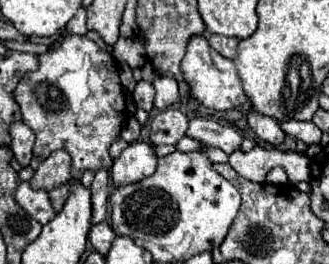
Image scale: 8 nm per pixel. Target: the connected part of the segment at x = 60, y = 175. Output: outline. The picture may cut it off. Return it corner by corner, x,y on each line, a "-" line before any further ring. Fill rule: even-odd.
60,149
60,151
54,151
48,159
40,163
34,177
30,179
30,185
34,189
50,191
54,187
68,183
70,179
72,179
70,177
70,155

